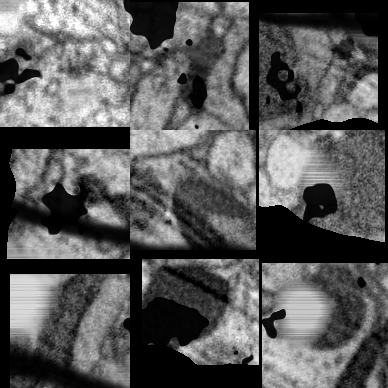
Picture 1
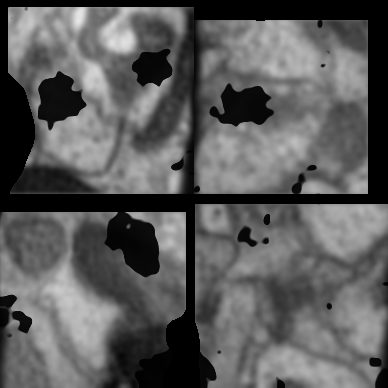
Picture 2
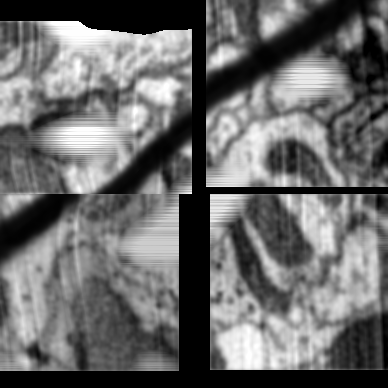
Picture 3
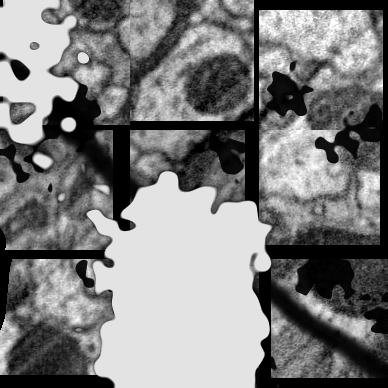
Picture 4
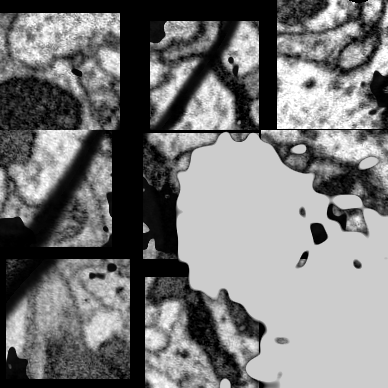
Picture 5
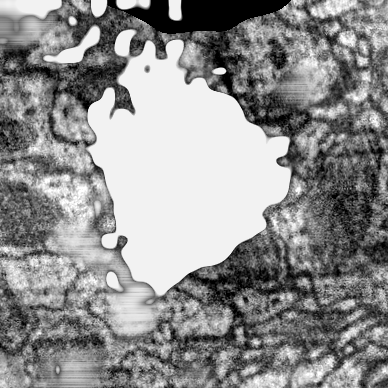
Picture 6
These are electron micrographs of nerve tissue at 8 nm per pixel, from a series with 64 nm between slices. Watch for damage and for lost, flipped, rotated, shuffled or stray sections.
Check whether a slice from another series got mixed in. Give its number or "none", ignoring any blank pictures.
6

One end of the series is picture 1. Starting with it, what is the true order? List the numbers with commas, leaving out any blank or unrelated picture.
1, 2, 3, 4, 5

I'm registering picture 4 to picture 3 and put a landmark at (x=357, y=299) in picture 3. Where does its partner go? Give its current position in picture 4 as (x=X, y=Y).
(x=57, y=307)

